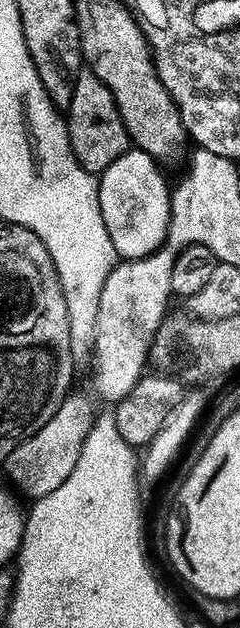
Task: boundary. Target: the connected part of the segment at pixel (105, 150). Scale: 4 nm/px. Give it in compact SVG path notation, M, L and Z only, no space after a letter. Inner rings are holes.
M84 69L77 77L77 85L73 85L73 101L69 101L65 108L65 118L73 153L87 171L102 173L129 150L127 130L121 121L117 101L113 101L113 93L109 93L107 86L90 69Z

